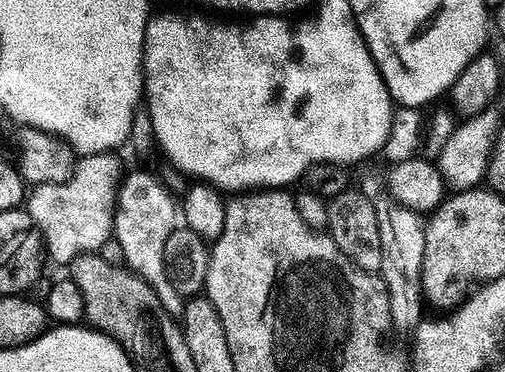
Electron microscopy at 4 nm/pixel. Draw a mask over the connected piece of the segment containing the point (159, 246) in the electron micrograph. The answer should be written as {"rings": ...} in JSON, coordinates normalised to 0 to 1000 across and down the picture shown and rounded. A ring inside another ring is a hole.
{"rings":[[[259,465],[242,478],[232,511],[226,637],[248,675],[250,720],[271,737],[319,804],[327,836],[341,847],[360,844],[366,801],[343,782],[335,739],[327,739],[327,642],[350,613],[350,540],[331,522],[331,508],[299,465]]]}

